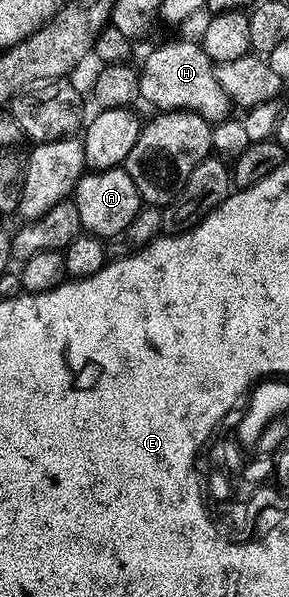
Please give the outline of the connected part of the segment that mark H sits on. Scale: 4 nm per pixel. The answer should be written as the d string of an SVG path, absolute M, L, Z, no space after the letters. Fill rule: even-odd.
M198 41L161 43L144 56L138 72L139 98L156 106L156 111L188 110L212 124L224 121L232 113L233 104L225 96L225 88L217 84L215 63Z

